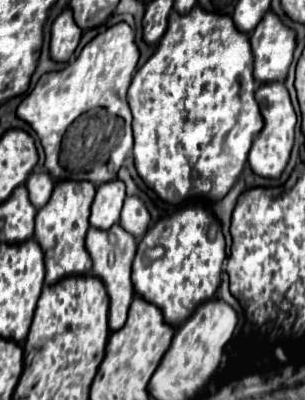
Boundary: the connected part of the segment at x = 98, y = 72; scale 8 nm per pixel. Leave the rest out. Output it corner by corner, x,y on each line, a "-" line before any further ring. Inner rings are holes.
128,23
112,25
104,33
96,35
82,49
82,53
72,63
68,63
66,69
44,73
40,81
36,83
36,87
18,105
18,117
26,121
40,137
40,143
46,153
44,165
56,181
68,179
68,173
58,165
58,153
60,153
62,137
68,125
76,117
80,117
82,113
94,107
104,107
108,113
122,117
128,125
132,123
132,113
126,101
126,91
134,77
138,57
140,55
134,43
134,31
130,29
130,25

